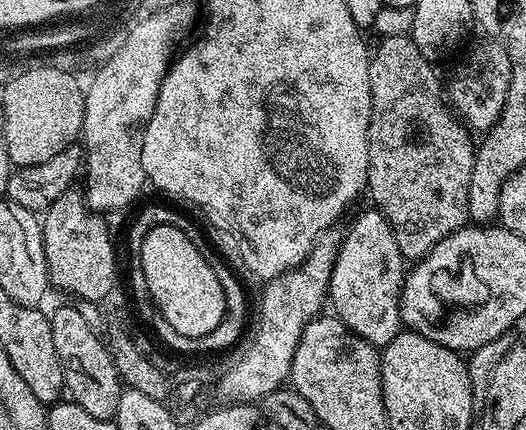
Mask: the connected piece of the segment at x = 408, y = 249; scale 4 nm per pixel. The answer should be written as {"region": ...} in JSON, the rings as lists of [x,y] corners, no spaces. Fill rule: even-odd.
{"region":[[[411,34],[388,35],[371,52],[370,69],[370,129],[368,130],[368,186],[375,210],[386,217],[398,241],[405,261],[428,255],[442,237],[450,237],[469,222],[470,169],[474,169],[477,144],[467,127],[460,122],[446,102],[442,79],[436,76],[434,63],[418,51]]]}

